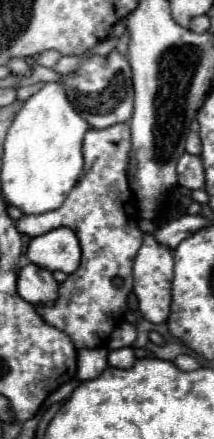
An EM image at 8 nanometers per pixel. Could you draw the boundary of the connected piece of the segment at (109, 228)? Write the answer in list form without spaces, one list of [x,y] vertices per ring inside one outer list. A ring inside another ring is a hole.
[[[114,124],[104,130],[88,130],[82,144],[84,154],[84,176],[76,182],[64,204],[54,210],[40,216],[22,216],[18,220],[18,230],[28,234],[30,238],[40,236],[48,230],[66,226],[72,228],[80,240],[82,246],[82,264],[76,272],[72,272],[58,288],[58,298],[54,304],[36,304],[36,312],[42,316],[42,320],[64,334],[70,336],[76,350],[80,348],[100,348],[108,344],[108,338],[116,324],[122,320],[126,312],[126,300],[132,290],[132,264],[134,256],[138,254],[142,246],[142,230],[138,228],[138,214],[136,214],[136,200],[128,188],[128,154],[130,154],[130,126],[128,124]]]

